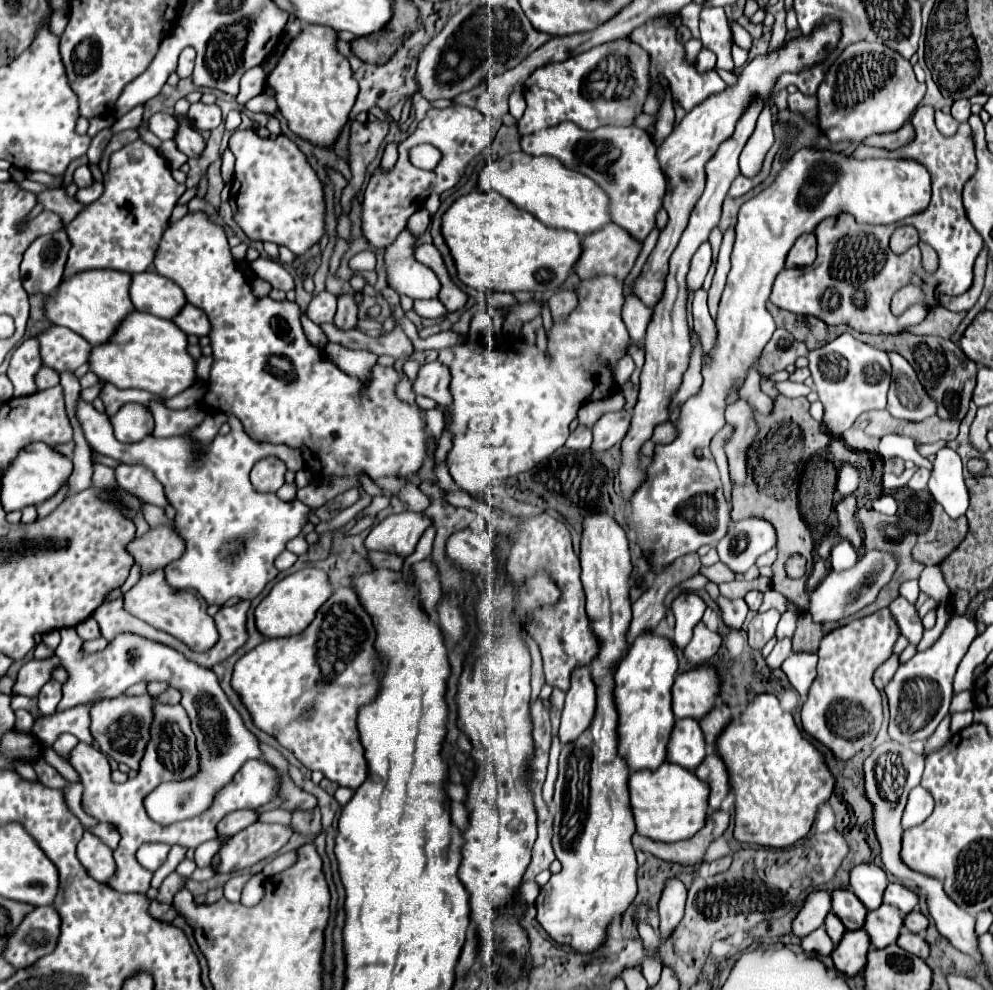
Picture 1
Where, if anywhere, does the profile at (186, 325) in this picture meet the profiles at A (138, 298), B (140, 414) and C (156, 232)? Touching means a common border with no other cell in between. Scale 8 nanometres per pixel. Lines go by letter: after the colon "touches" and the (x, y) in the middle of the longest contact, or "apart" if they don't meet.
A: touches (179, 311)
B: apart
C: apart

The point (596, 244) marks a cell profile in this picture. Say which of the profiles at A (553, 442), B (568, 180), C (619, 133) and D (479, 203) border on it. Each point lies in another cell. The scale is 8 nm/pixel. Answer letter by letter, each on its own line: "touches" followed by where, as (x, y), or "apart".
A: touches (604, 275)
B: touches (598, 230)
C: touches (627, 231)
D: touches (580, 254)

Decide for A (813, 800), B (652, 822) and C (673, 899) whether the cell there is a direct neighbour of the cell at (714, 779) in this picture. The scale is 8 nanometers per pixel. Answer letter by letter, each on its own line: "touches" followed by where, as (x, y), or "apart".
A: touches (726, 767)
B: touches (709, 788)
C: apart

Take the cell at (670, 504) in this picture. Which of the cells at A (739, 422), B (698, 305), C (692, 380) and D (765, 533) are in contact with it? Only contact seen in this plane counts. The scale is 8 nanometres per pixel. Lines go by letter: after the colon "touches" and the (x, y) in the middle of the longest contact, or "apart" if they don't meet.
A: touches (724, 413)
B: touches (715, 337)
C: touches (701, 383)
D: touches (725, 535)

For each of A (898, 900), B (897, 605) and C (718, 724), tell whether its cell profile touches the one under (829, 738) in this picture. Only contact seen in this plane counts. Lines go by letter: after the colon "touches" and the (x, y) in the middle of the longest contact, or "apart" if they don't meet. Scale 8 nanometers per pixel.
A: apart
B: touches (895, 619)
C: apart

